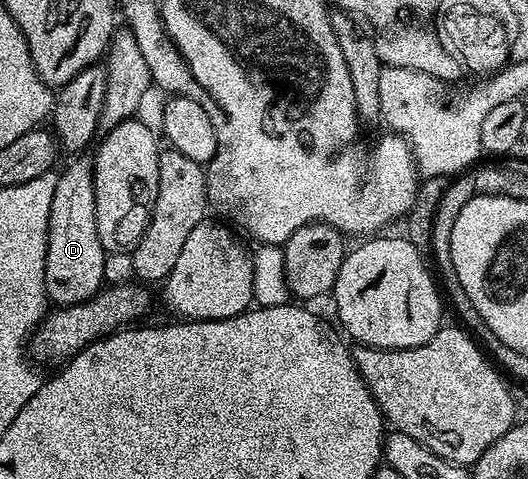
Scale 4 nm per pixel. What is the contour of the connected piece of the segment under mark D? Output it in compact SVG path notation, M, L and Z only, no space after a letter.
M81 158L58 174L50 204L45 279L50 304L55 307L87 301L105 285L103 271L107 254L97 236L94 164L88 158Z

